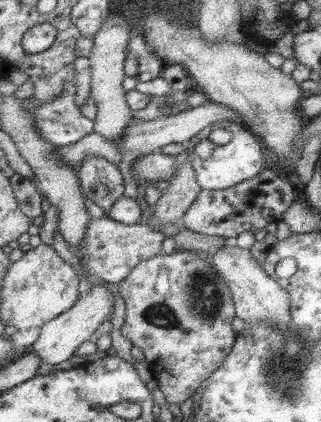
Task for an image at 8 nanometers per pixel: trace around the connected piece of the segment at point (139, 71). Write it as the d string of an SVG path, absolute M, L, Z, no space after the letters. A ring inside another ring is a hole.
M144 36L130 38L125 55L125 73L127 79L135 77L139 82L148 82L159 77L165 64L153 53L147 51Z

